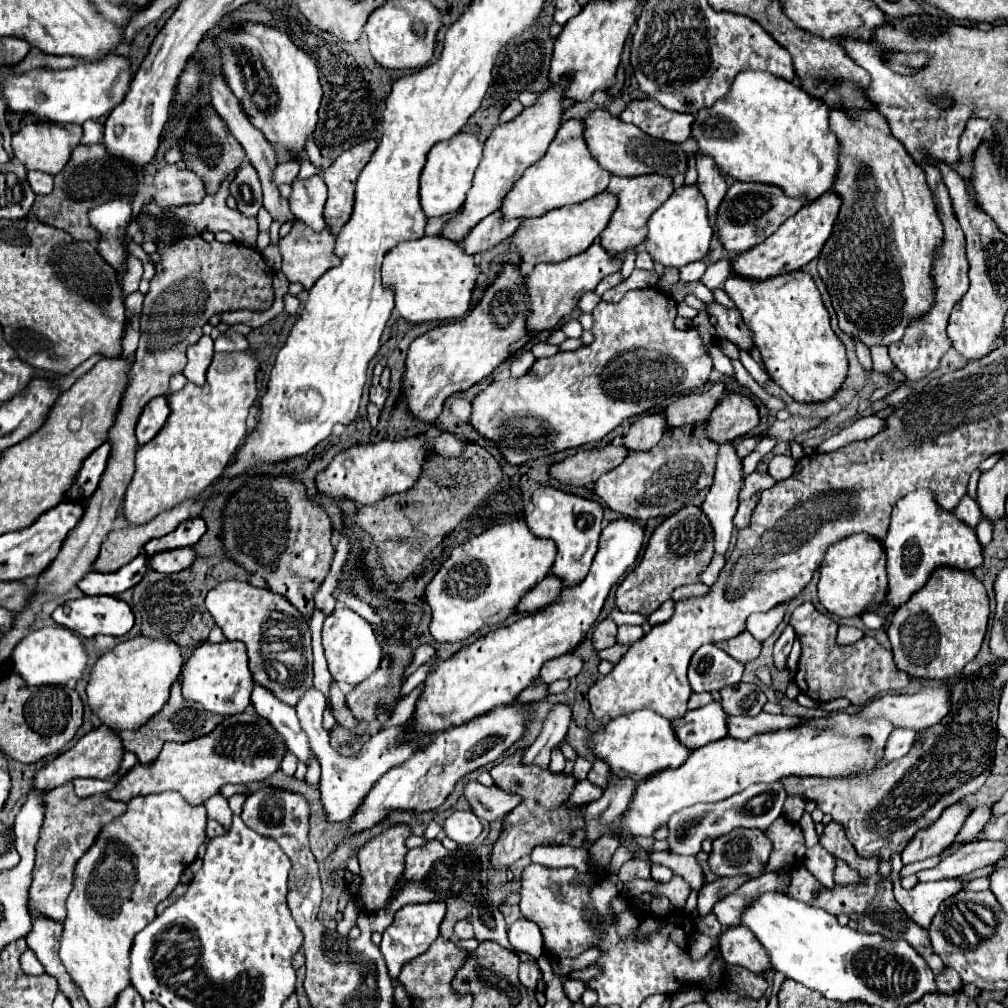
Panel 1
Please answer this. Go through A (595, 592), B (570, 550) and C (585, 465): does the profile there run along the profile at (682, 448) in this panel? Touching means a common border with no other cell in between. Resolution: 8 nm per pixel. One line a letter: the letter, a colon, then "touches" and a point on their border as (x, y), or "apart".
A: touches (633, 519)
B: touches (599, 501)
C: touches (610, 470)

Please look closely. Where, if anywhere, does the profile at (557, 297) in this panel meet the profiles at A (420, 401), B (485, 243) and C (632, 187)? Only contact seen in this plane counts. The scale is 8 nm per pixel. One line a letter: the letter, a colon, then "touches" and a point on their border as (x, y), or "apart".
A: touches (529, 302)
B: apart
C: touches (606, 250)

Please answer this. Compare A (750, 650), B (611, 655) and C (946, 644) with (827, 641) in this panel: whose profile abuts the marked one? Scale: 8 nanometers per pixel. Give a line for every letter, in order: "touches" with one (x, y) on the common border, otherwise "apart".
A: apart
B: apart
C: touches (898, 667)

